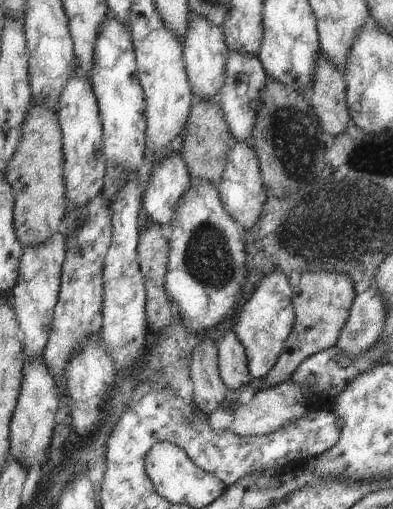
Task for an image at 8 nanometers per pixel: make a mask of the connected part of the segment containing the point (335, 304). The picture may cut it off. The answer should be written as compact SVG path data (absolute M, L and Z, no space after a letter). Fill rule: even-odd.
M323 271L301 273L294 291L290 298L294 312L291 332L283 341L276 363L257 386L284 381L308 356L335 346L356 295L351 279L346 274Z

